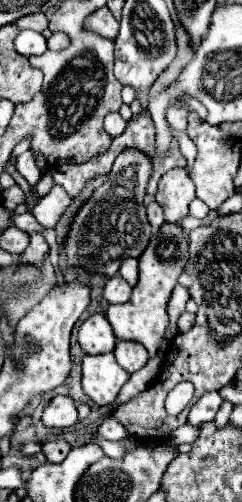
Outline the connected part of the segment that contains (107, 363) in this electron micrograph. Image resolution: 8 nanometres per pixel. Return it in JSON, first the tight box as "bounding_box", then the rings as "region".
{"bounding_box":[83,354,129,406],"region":[[[113,354],[83,358],[83,392],[97,406],[111,404],[127,380],[129,374],[117,364]]]}

